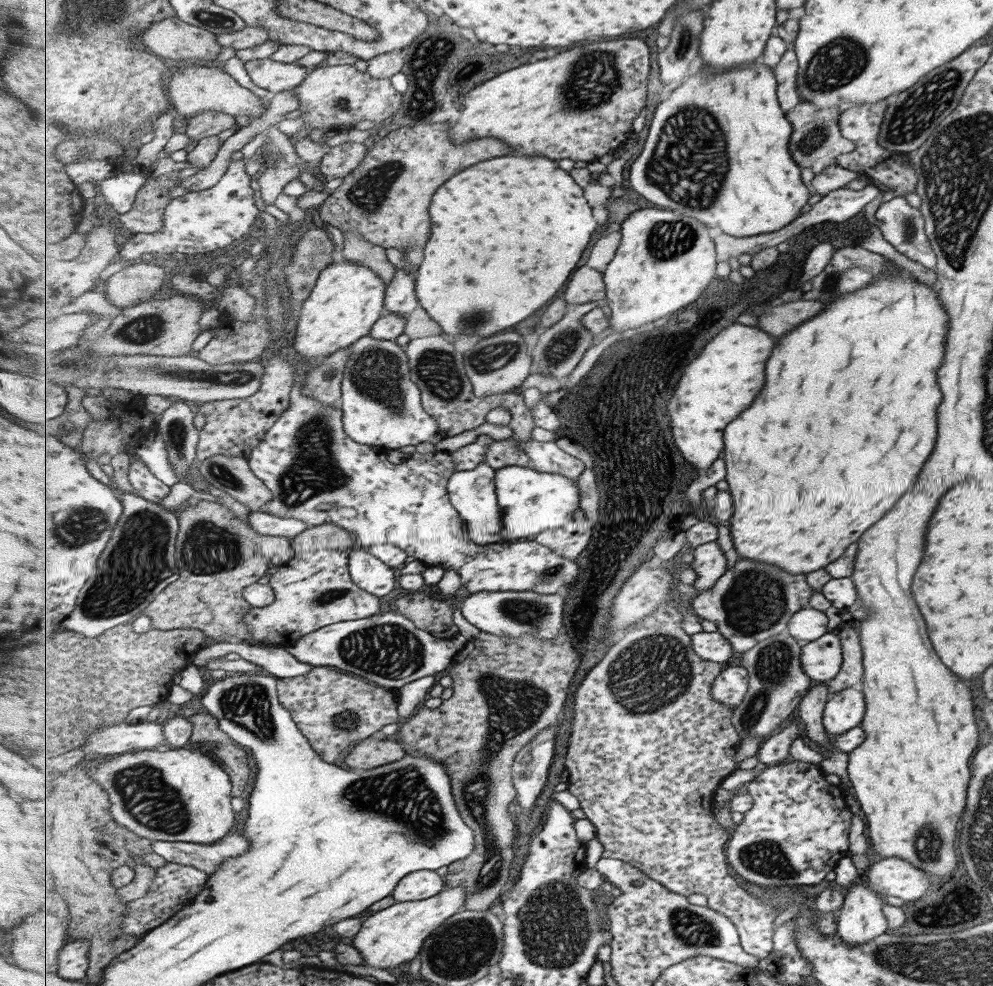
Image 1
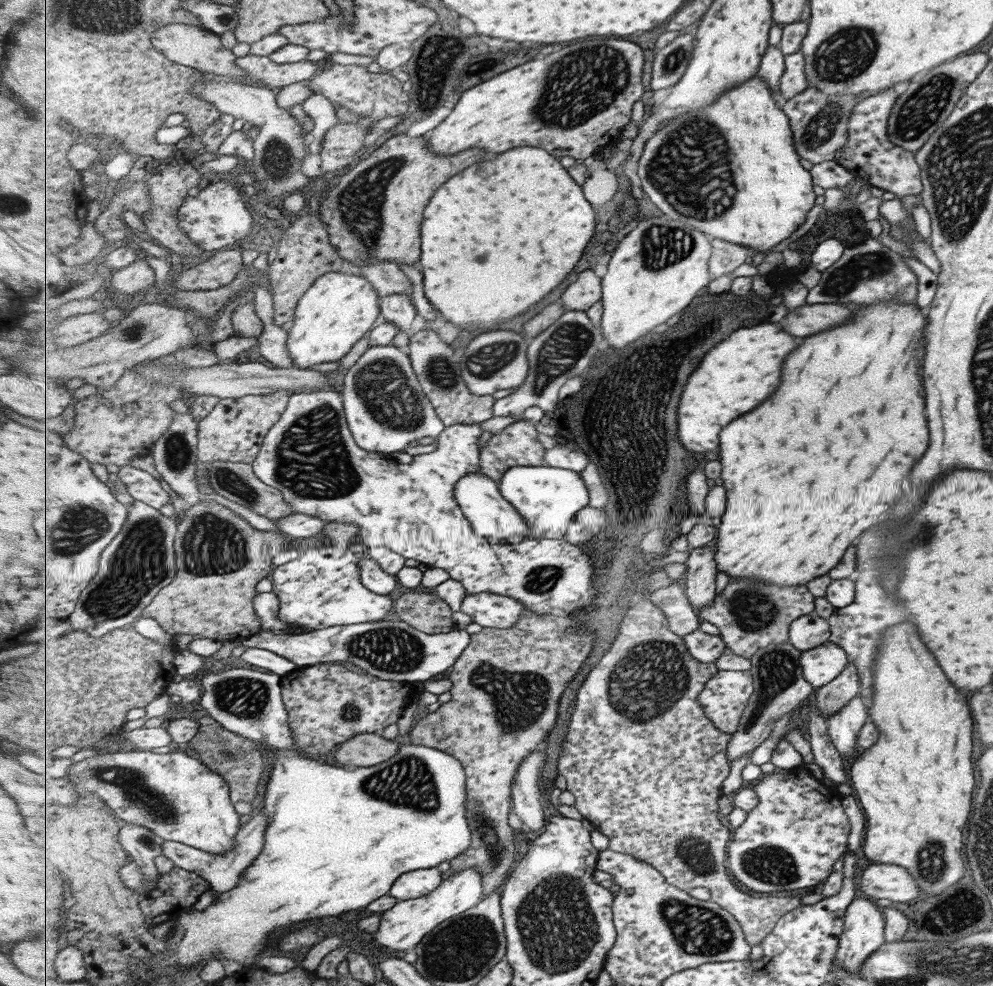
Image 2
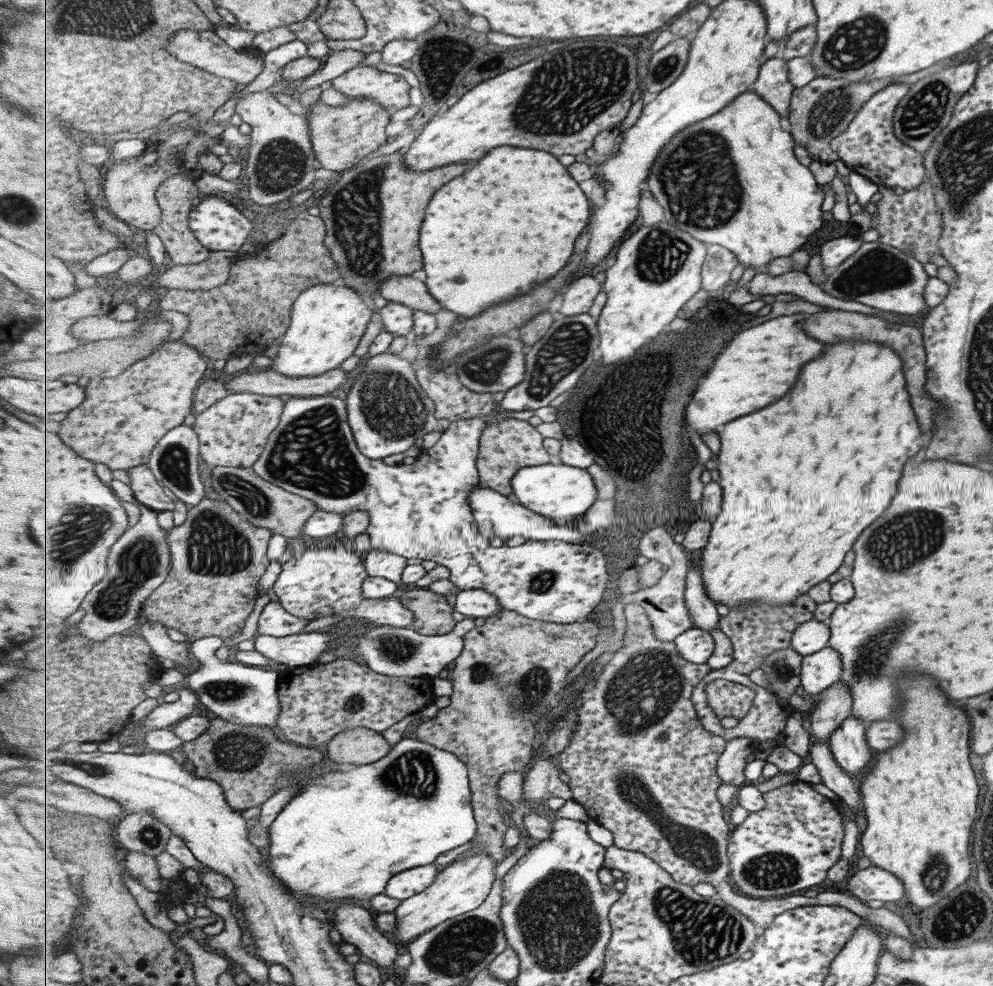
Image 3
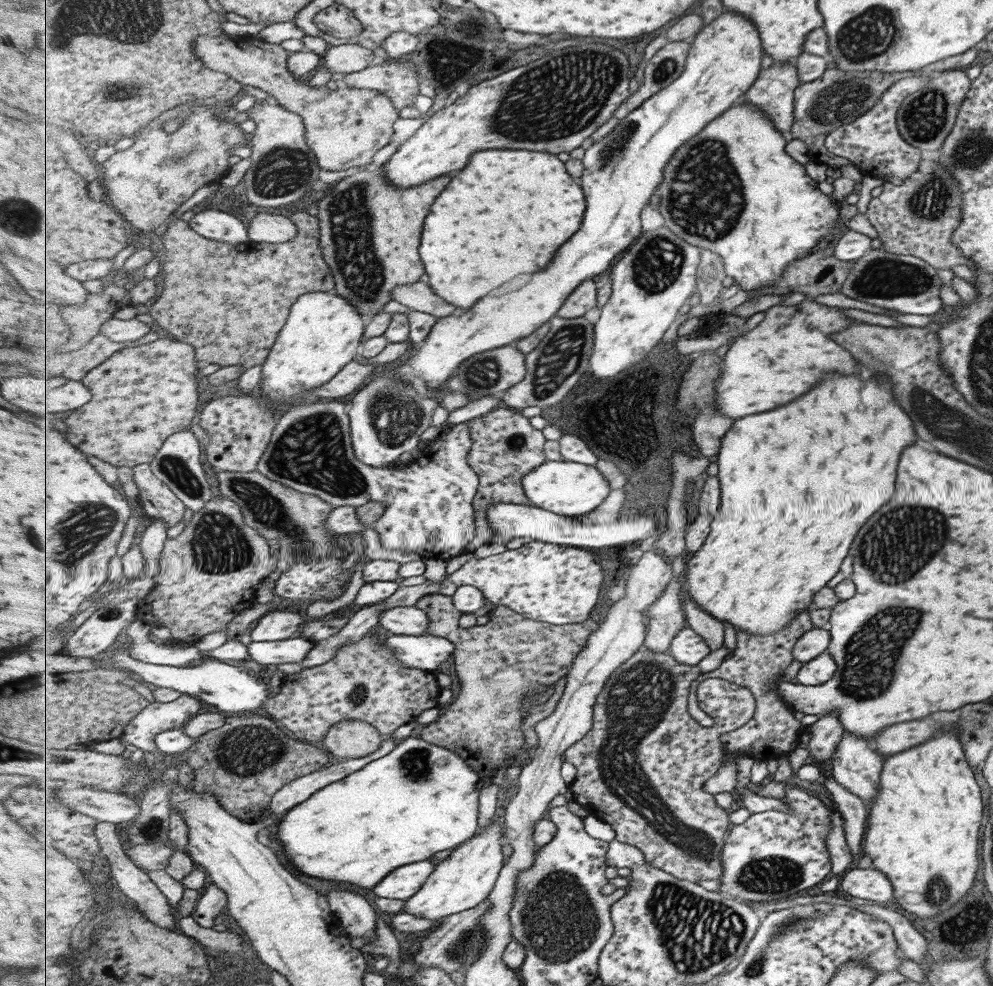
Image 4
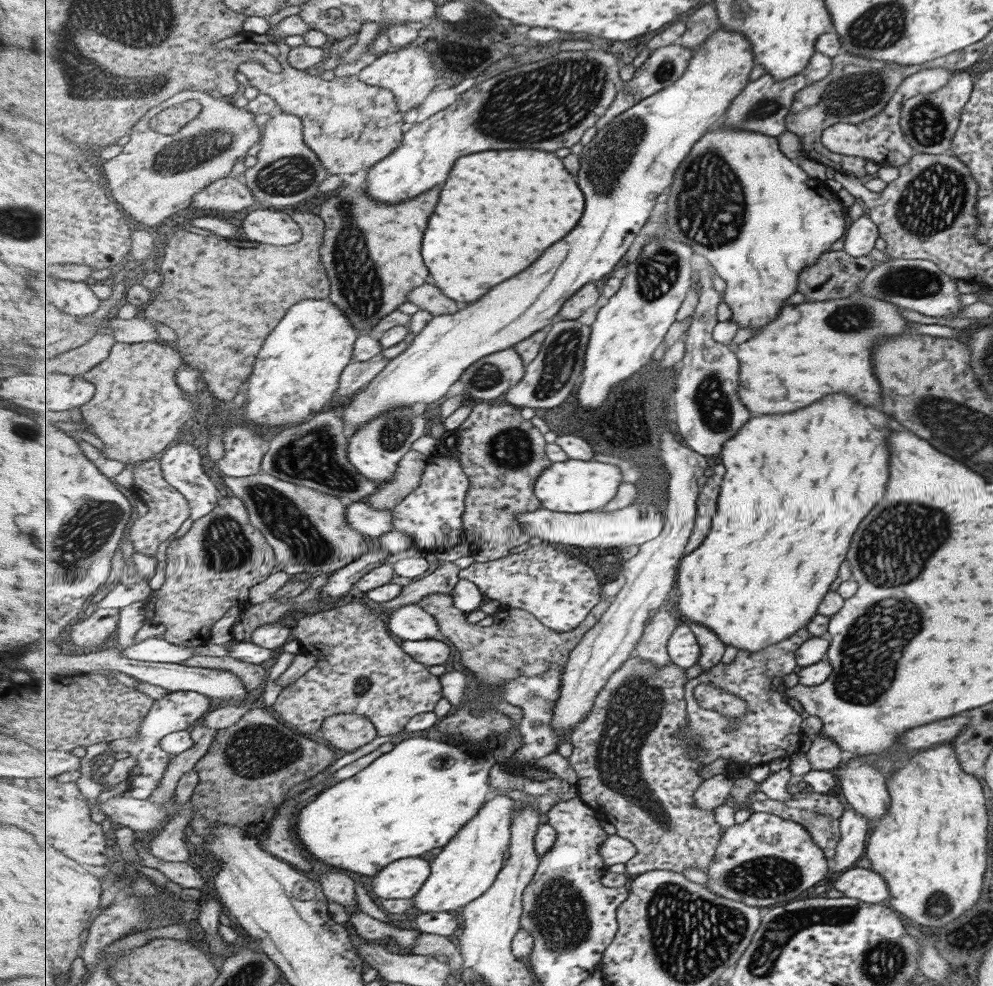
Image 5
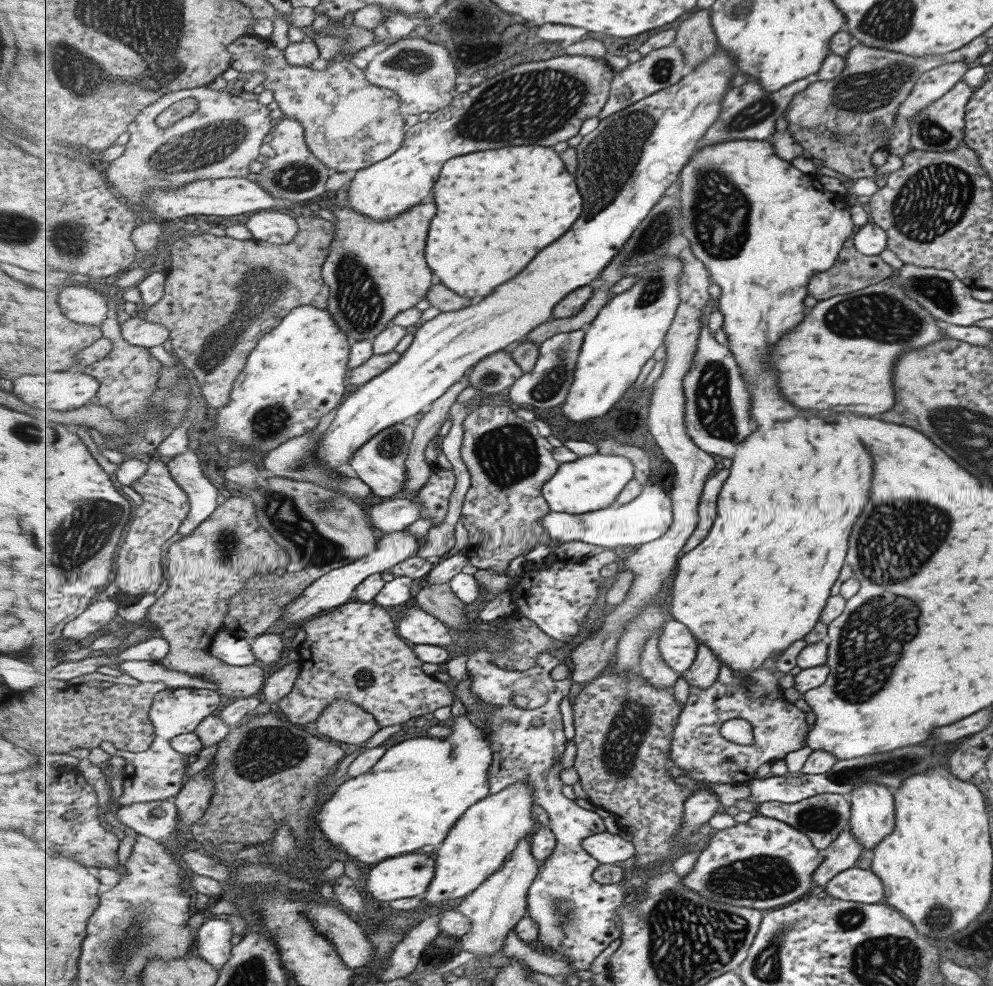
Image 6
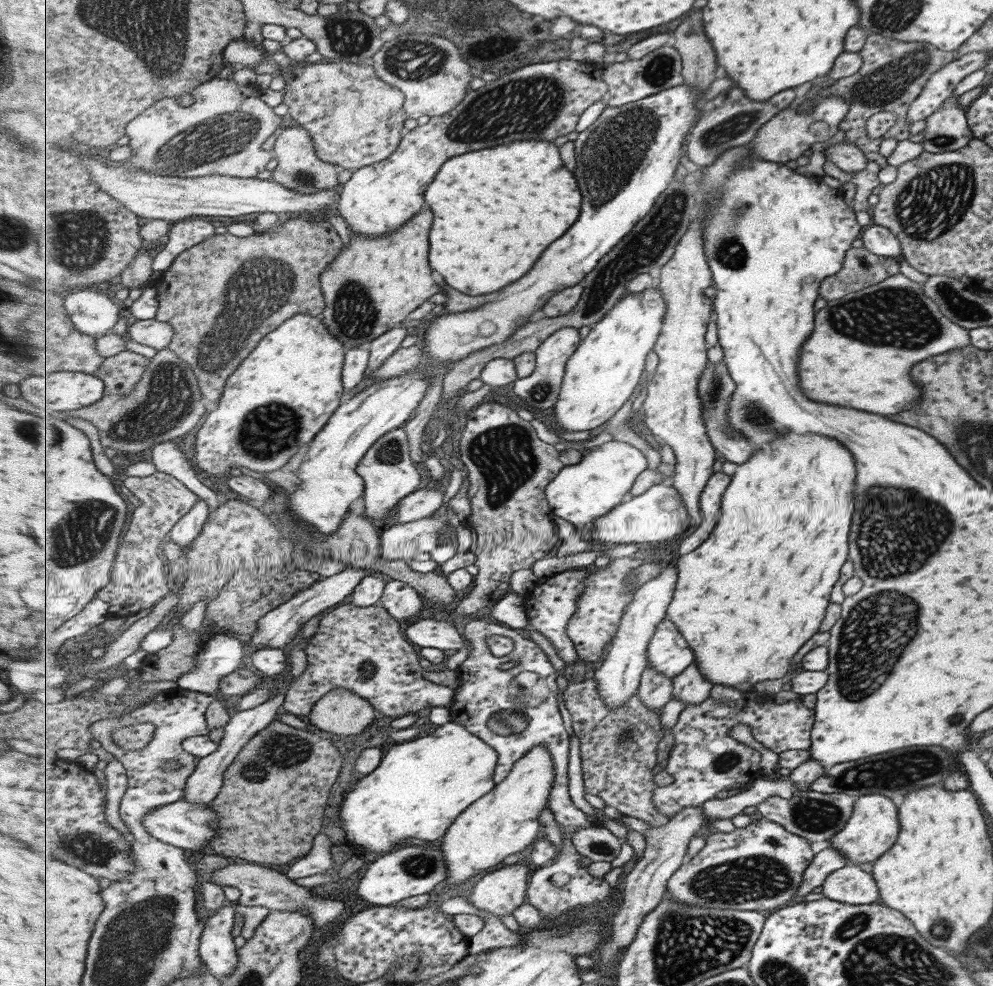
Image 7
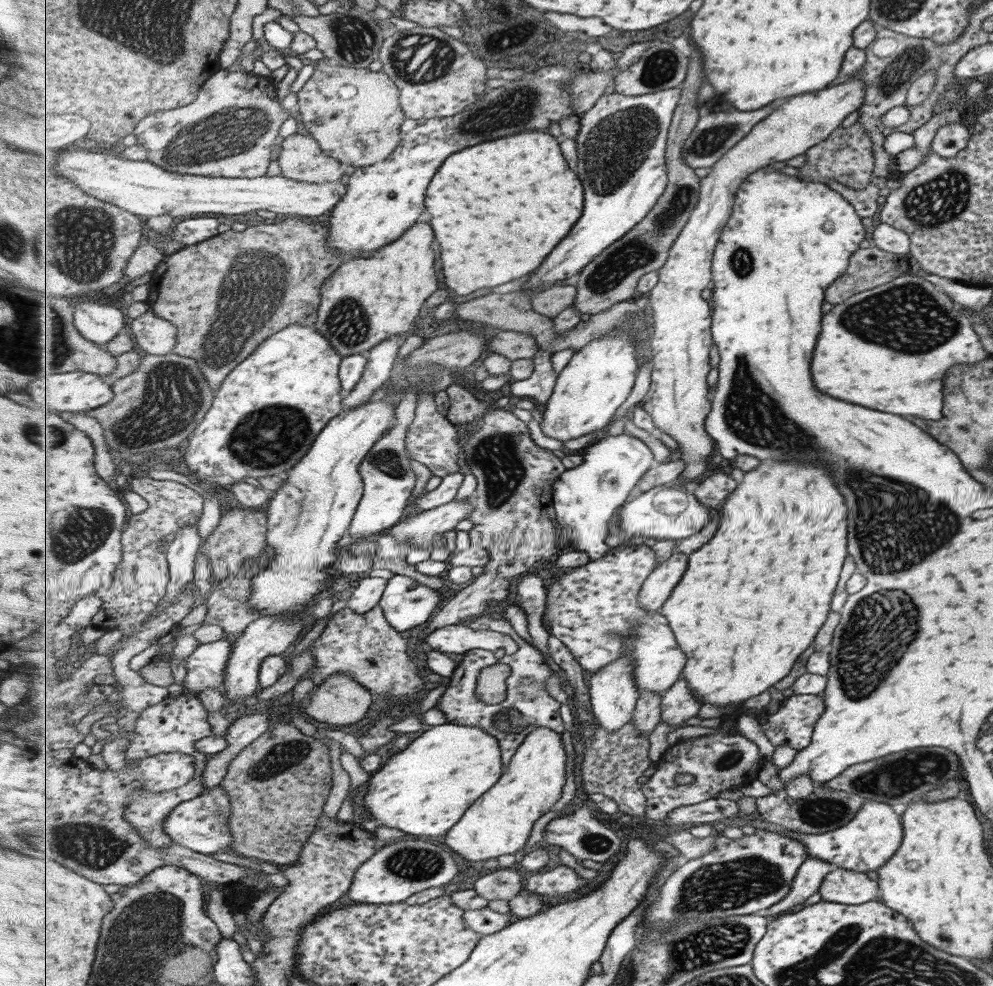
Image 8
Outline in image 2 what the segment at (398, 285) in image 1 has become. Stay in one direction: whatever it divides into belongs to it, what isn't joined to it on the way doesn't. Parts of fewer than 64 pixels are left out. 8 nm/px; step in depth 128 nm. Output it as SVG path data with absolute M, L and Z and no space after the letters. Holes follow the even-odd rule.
M395 294L381 298L382 316L401 331L409 331L418 316L416 305L408 295Z

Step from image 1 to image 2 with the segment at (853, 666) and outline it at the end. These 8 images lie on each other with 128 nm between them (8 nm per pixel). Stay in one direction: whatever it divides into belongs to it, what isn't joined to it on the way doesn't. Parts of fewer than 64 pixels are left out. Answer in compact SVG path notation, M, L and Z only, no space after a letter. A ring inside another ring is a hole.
M847 660L845 668L831 682L818 688L815 693L815 706L819 716L827 719L831 714L839 712L851 698L858 696L859 676L853 664Z

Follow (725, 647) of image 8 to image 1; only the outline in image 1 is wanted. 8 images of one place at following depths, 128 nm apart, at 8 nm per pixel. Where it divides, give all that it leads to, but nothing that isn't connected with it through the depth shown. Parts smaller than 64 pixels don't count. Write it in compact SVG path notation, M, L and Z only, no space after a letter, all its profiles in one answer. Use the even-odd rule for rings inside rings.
M891 263L894 268L891 271L886 271L882 273L870 286L863 288L862 290L857 290L856 292L851 292L849 294L843 294L831 302L823 303L823 310L819 312L819 318L811 318L811 322L803 322L803 326L799 326L799 330L787 334L783 338L783 342L779 344L779 350L775 350L775 358L771 358L771 374L767 374L767 390L763 390L763 394L759 394L759 402L755 402L755 406L751 406L751 410L745 410L731 426L727 426L727 434L725 434L725 440L727 440L727 450L723 457L726 462L727 470L725 480L728 483L729 490L733 494L733 502L735 502L735 513L731 517L730 522L730 535L732 536L732 542L737 555L740 558L747 558L747 560L755 560L757 562L765 562L765 564L773 564L777 568L783 568L787 570L789 574L793 576L799 576L799 574L809 574L809 572L815 572L815 570L823 569L825 566L829 565L830 562L837 560L841 557L851 543L855 543L859 536L869 529L895 504L895 500L909 488L913 486L913 480L915 480L915 474L919 472L919 468L923 466L925 458L929 456L931 448L933 448L933 440L935 440L935 408L939 404L939 390L935 386L935 370L939 368L939 364L943 361L943 352L945 352L945 331L947 331L947 316L945 310L941 308L941 300L937 298L937 293L935 289L925 287L920 284L916 278L909 278L909 276L900 268L893 263Z

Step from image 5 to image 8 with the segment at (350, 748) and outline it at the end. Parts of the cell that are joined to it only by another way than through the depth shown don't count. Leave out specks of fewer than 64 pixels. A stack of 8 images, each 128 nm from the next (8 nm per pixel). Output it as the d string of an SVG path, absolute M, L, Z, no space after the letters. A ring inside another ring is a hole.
M335 673L313 692L303 712L330 727L355 724L365 718L373 694L349 673Z

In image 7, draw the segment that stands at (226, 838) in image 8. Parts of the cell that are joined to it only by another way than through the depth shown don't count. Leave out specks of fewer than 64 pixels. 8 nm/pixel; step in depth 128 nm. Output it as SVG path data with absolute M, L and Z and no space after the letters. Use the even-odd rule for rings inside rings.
M182 800L149 813L148 816L145 816L143 825L151 835L163 842L171 843L180 849L198 851L205 848L211 838L217 836L215 830L219 826L219 816L217 811L209 808L209 805L193 804Z

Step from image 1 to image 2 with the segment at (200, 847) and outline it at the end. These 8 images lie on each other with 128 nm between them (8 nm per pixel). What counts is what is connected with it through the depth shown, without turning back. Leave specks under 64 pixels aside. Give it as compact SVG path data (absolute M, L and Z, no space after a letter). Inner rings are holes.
M262 809L257 816L254 816L241 827L239 834L235 836L237 846L233 850L229 850L227 854L223 854L223 856L221 854L211 854L211 852L205 852L201 848L175 841L165 841L163 854L173 860L177 867L184 868L184 870L196 873L206 879L217 894L229 892L229 890L233 890L235 886L239 885L243 874L248 870L247 868L261 854L265 846L265 830L267 830L267 826L269 826L269 820L267 820L266 811Z

